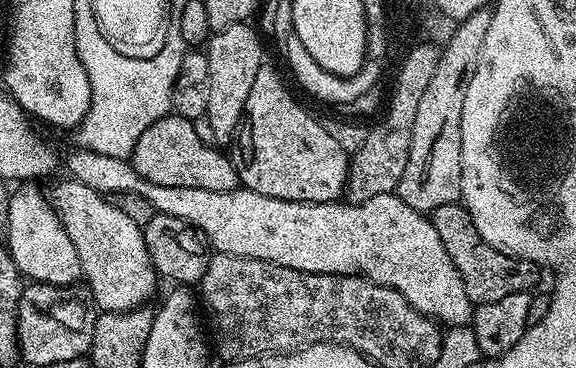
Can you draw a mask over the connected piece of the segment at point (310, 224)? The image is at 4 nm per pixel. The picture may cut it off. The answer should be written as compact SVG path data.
M83 149L75 150L68 155L67 174L71 178L105 197L118 193L134 193L138 197L146 197L153 212L182 217L182 221L197 227L208 240L213 252L261 259L279 267L298 269L306 273L359 275L361 279L368 279L371 283L393 287L395 291L402 293L402 297L406 297L410 305L414 305L414 309L418 309L418 313L436 320L445 328L463 327L472 322L474 304L470 297L466 297L466 285L462 285L462 277L458 277L458 269L454 269L450 253L446 253L446 248L442 246L438 229L434 229L431 218L425 212L410 209L410 205L406 205L406 201L402 201L395 193L370 197L370 201L361 203L295 203L278 197L266 197L262 193L247 189L211 191L190 185L154 185L138 174L128 159L106 157L106 153Z

